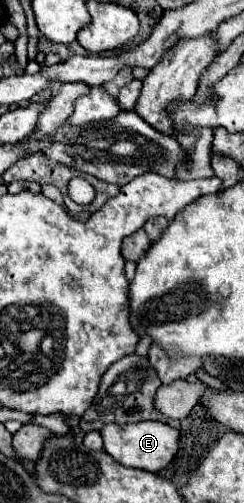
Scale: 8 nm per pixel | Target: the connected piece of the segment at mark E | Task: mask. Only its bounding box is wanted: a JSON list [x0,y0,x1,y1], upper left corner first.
[101,421,179,471]

